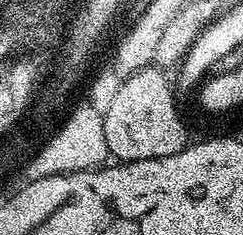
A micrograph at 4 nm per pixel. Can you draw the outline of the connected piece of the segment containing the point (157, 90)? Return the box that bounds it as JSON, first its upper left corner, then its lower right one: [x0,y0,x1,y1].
[106,66,191,162]

